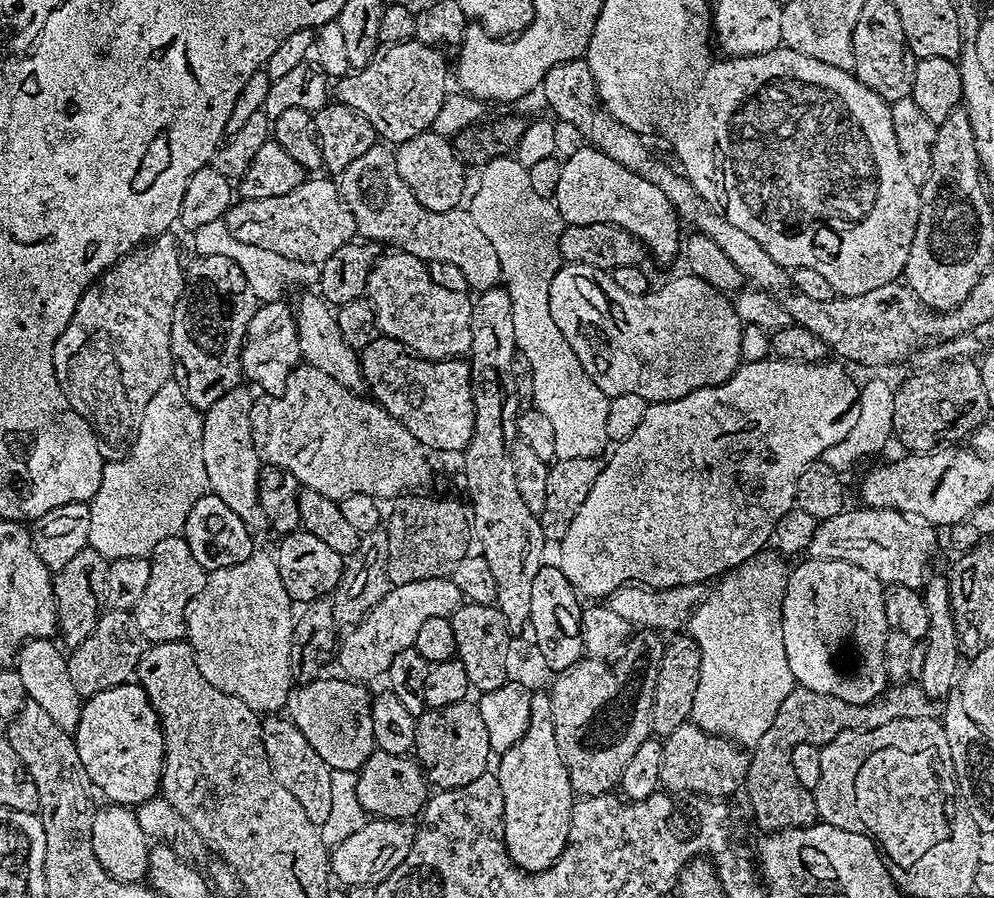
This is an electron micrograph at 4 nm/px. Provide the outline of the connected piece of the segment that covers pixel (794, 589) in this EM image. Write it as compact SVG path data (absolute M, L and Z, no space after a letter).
M817 559L814 564L800 564L791 573L788 581L787 599L790 601L790 612L796 615L796 629L791 629L790 632L790 647L788 650L788 661L792 663L792 673L795 674L797 681L803 687L809 688L812 691L818 691L822 694L833 695L834 698L844 699L852 704L871 704L880 695L888 684L888 664L884 660L880 660L884 656L884 647L888 644L888 612L880 605L880 589L881 582L874 574L868 573L866 570L856 568L850 562L842 560L822 560Z

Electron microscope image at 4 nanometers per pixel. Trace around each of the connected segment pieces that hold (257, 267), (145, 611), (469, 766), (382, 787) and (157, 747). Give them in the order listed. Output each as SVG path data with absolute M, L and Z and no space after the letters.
M224 221L210 222L210 226L202 226L194 234L196 240L196 256L225 256L230 258L248 279L248 285L256 295L257 301L276 302L291 284L300 284L303 280L315 281L318 276L318 268L315 263L299 264L296 260L287 260L279 256L279 251L259 244L245 244L237 238L229 229L225 228Z
M183 535L162 538L158 546L154 546L150 557L150 583L146 586L146 594L136 604L134 615L138 630L145 641L152 644L165 644L185 639L188 630L188 603L206 586L209 573L198 566L194 554L190 554L190 546Z
M472 702L451 704L435 713L428 728L428 745L419 749L419 761L429 773L440 779L440 788L455 790L465 788L489 771L488 759L494 756L490 730L481 709Z
M387 698L374 709L376 718L376 747L381 753L389 752L392 756L377 754L369 756L361 767L358 778L360 781L359 801L365 811L377 812L380 816L412 816L425 807L429 799L428 784L424 781L426 772L415 759L407 760L404 755L415 749L417 717L412 716L402 702Z
M129 682L119 684L110 690L102 690L102 694L94 694L87 697L83 701L80 710L80 723L74 730L74 739L87 779L90 781L90 784L92 779L93 785L91 784L91 787L93 789L95 789L94 787L100 788L101 794L106 798L105 801L121 806L139 806L145 804L147 800L153 799L160 792L160 775L164 769L164 729L160 726L160 716L156 713L155 706L148 701L148 696L145 694L143 688L140 687L139 683Z

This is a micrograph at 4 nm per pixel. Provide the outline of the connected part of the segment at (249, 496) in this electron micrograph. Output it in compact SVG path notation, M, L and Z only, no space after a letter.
M243 387L233 388L222 398L211 401L203 413L202 460L211 495L222 498L249 529L265 527L266 513L260 499L262 461L252 435L252 396Z

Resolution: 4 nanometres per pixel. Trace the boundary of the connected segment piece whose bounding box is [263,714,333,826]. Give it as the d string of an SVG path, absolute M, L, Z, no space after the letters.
M272 714L263 721L263 725L266 754L270 758L278 782L282 782L282 786L286 786L286 790L290 790L294 798L298 798L298 806L306 810L306 818L310 818L310 822L317 826L323 825L330 818L333 772L318 754L314 754L314 746L308 745L303 732L299 732L295 724L289 724L287 719Z

